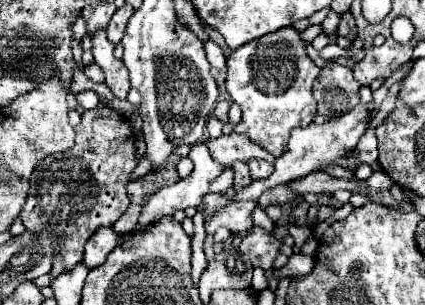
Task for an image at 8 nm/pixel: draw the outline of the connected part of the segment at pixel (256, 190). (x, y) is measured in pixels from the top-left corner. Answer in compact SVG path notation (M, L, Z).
M369 102L369 104L359 104L355 106L351 112L343 114L343 116L337 116L337 118L331 118L327 120L327 124L311 124L307 128L295 128L291 132L291 140L289 140L289 150L277 158L273 164L275 164L275 172L267 178L267 180L255 180L251 182L247 188L241 188L241 190L235 190L235 196L233 200L235 202L241 202L241 200L257 200L267 188L273 188L277 184L287 184L287 182L293 182L293 180L299 180L299 178L305 178L307 174L327 166L327 164L333 164L335 158L341 158L343 156L343 150L349 148L353 150L355 144L359 142L359 138L365 134L365 130L369 128L369 120L371 120L371 114L375 110L375 104Z

